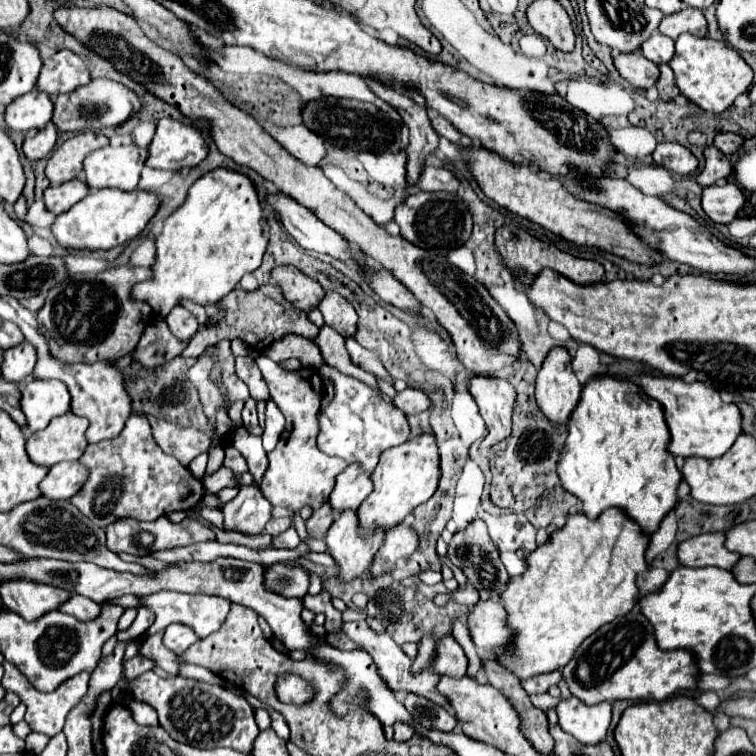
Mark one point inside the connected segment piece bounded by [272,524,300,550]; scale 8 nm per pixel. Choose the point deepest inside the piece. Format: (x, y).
(289, 539)

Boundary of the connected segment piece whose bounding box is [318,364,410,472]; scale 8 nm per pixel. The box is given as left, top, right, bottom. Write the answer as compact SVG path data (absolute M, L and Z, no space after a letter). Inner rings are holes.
M328 364L318 370L322 376L334 382L334 400L318 414L320 436L318 446L328 456L344 458L348 464L360 464L362 470L372 472L386 448L404 444L410 438L410 424L402 410L386 404L370 386L364 382L344 376Z

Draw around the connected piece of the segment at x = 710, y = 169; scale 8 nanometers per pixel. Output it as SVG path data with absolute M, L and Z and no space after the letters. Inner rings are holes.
M714 146L708 148L706 154L706 166L704 170L696 176L696 182L702 186L712 186L712 184L726 184L728 176L734 172L732 162L726 154L716 150Z

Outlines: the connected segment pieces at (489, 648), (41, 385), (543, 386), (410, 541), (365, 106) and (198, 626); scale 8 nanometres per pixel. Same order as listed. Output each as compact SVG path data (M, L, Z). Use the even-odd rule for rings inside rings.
M480 600L468 608L464 620L480 658L492 658L510 640L510 632L504 628L504 608L492 600Z
M34 380L22 388L20 408L26 414L26 430L30 430L26 434L34 434L38 430L44 430L52 418L62 416L70 410L70 394L66 390L66 384L60 380Z
M554 346L542 362L536 378L536 400L540 410L548 420L560 424L568 422L582 392L582 384L570 362L572 358L568 350L564 346Z
M398 524L398 528L390 528L386 532L386 540L380 546L380 550L374 556L374 562L370 566L370 576L380 578L388 574L398 558L408 558L416 550L416 532L408 524Z
M330 96L330 98L318 98L318 100L306 102L302 106L302 120L314 134L318 134L322 140L326 140L332 146L376 154L376 140L378 140L378 154L382 154L382 152L398 154L402 122L392 120L384 110L380 110L380 108L376 110L376 108L378 106L370 104L370 102Z
M156 592L156 594L150 594L150 596L140 596L140 602L142 602L142 606L150 608L156 614L156 622L145 633L146 637L164 630L172 622L182 622L182 624L188 624L200 638L206 638L208 634L216 632L222 626L222 622L228 616L230 604L232 604L232 602L228 602L220 596L200 596L200 594L188 596L188 594L180 594L180 592Z

